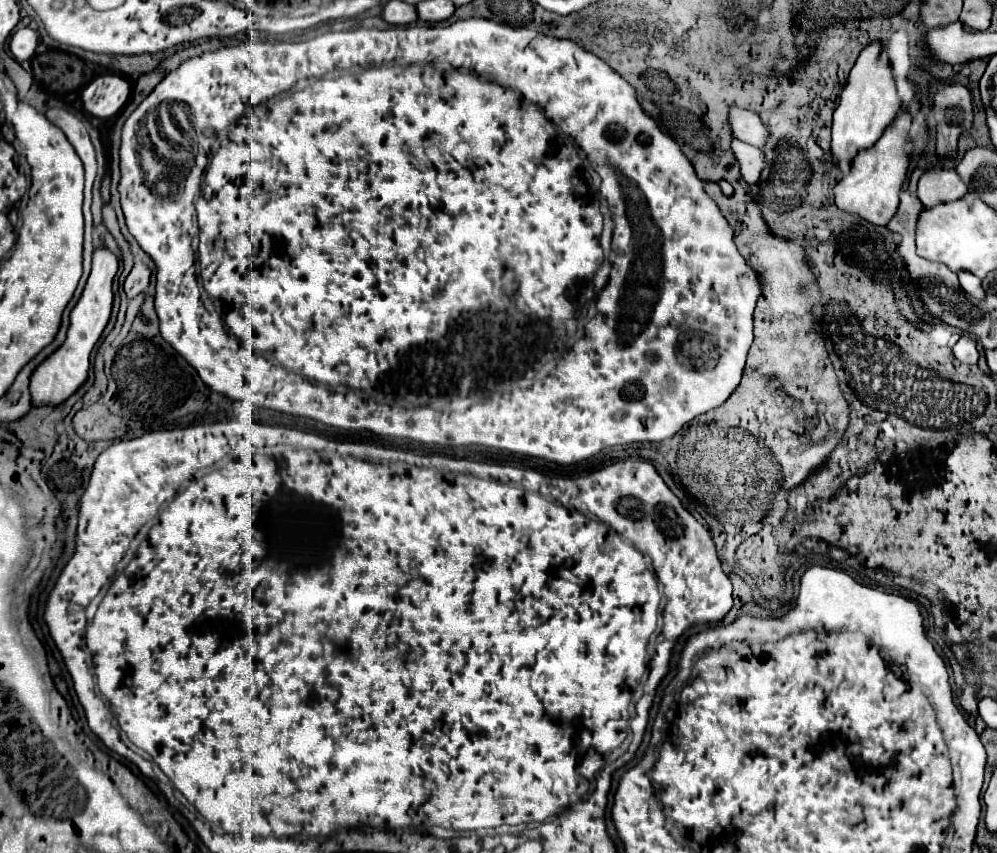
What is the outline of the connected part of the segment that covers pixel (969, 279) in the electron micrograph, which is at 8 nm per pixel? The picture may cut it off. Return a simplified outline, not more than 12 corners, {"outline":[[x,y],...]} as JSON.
{"outline":[[959,271],[963,289],[979,297],[981,281],[969,271]]}

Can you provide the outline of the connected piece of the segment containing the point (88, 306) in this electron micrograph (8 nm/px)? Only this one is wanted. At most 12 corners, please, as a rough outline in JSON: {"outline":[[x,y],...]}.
{"outline":[[93,251],[65,343],[31,375],[31,407],[67,401],[109,323],[117,257]]}

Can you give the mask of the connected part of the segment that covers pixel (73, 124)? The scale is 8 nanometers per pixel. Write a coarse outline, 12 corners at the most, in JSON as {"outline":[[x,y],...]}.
{"outline":[[49,109],[47,119],[61,127],[85,167],[85,273],[91,269],[91,189],[97,175],[93,143],[83,121]]}

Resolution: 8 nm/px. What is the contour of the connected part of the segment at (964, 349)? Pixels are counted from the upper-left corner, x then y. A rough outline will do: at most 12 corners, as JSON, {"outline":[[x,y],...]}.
{"outline":[[963,335],[953,345],[961,363],[977,363],[975,339]]}

